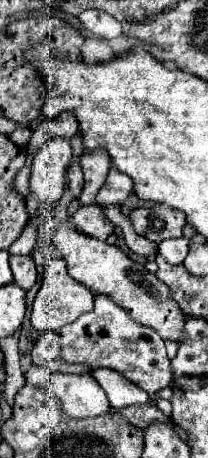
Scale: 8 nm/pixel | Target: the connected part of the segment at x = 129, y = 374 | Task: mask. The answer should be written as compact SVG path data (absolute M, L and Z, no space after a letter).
M95 296L95 308L89 314L77 318L77 322L63 326L59 330L61 336L61 358L69 364L85 364L91 370L111 368L143 388L147 394L155 394L161 388L171 384L171 362L165 352L163 338L141 326L125 314L111 298Z

